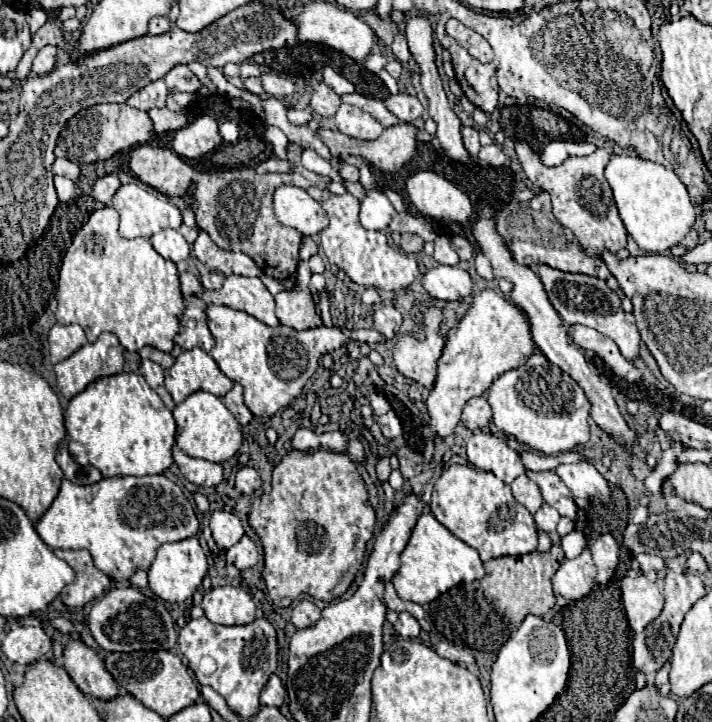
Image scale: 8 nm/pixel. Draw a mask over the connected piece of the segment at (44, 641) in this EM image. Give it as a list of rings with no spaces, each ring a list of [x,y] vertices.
[[[14,627],[2,641],[2,653],[20,665],[38,661],[52,649],[50,637],[42,627]]]

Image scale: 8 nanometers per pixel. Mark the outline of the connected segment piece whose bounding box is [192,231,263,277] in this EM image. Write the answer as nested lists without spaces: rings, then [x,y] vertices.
[[[200,231],[198,239],[192,245],[194,255],[208,267],[224,273],[225,276],[231,274],[242,275],[247,277],[259,277],[262,270],[244,253],[234,253],[234,251],[224,251],[214,241],[208,237],[208,233]]]

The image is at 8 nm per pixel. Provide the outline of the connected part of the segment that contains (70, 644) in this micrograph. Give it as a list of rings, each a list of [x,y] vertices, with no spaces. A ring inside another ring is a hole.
[[[76,635],[64,645],[64,669],[84,695],[92,695],[98,701],[108,701],[118,695],[116,683],[106,671],[104,661]]]

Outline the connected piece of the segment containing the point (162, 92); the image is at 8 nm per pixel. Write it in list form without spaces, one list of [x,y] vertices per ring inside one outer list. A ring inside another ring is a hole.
[[[162,79],[148,83],[146,87],[142,87],[140,91],[136,91],[126,103],[134,109],[140,111],[148,111],[152,107],[166,107],[166,95],[168,95],[168,87]]]

